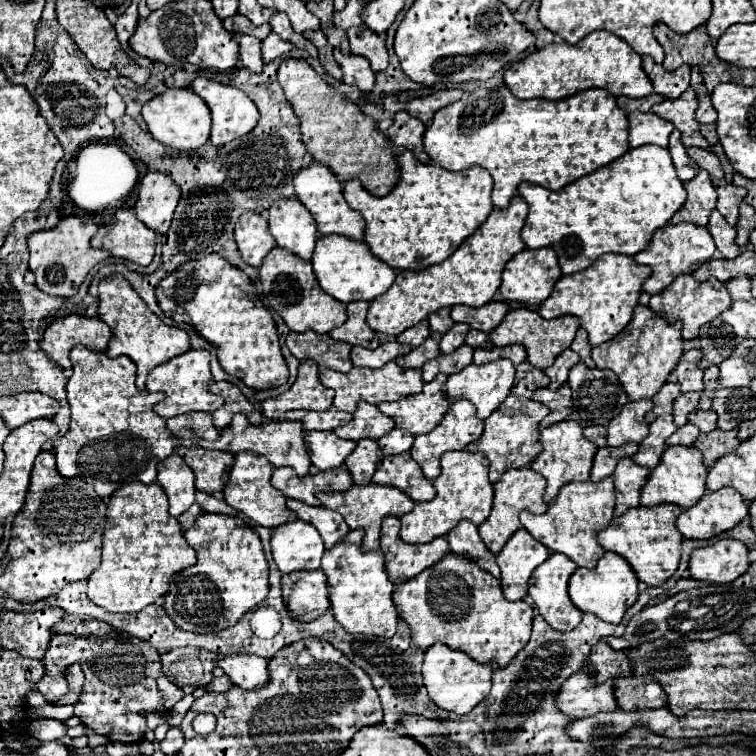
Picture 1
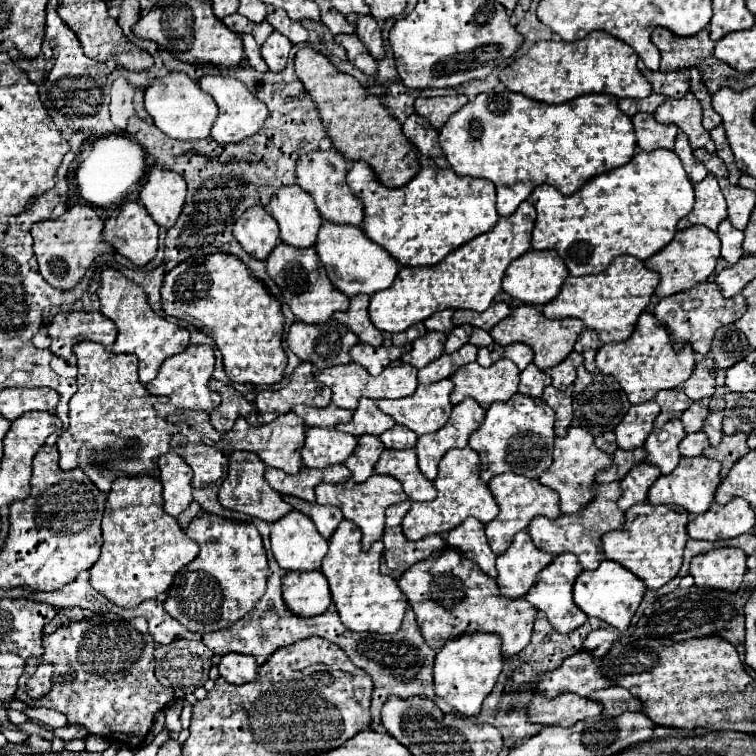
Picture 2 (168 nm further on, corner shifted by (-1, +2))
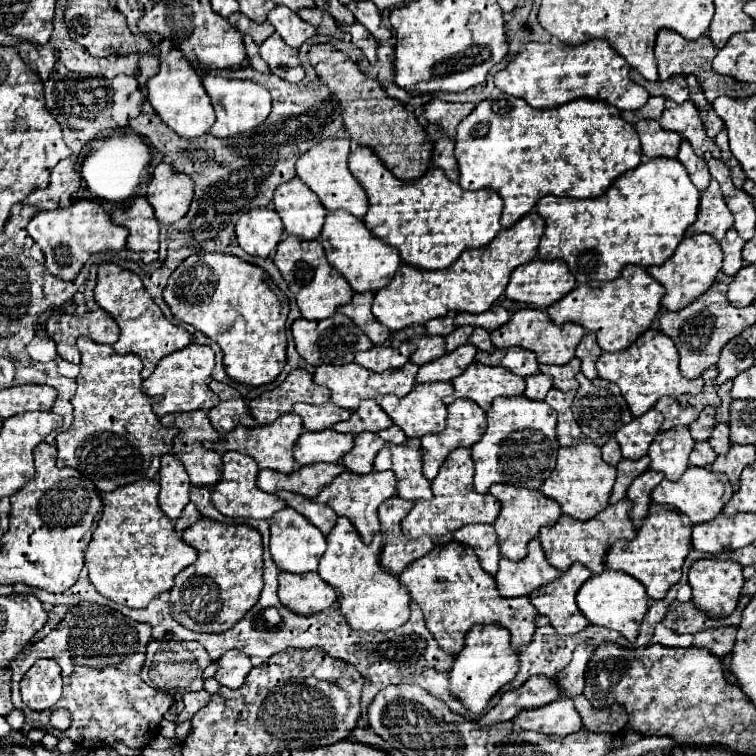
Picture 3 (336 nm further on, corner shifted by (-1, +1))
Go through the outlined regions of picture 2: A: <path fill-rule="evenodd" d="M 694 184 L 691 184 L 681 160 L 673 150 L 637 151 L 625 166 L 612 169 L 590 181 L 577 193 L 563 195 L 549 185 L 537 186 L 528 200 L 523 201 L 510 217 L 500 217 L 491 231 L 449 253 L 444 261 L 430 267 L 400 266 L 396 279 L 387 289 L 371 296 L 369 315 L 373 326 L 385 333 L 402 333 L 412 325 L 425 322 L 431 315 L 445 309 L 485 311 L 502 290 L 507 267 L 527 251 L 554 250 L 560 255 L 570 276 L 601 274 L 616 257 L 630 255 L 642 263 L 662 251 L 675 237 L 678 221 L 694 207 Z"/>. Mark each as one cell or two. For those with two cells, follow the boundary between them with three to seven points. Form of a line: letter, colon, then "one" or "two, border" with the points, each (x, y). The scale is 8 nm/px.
A: two, border (529, 199), (536, 213), (531, 234), (532, 248)

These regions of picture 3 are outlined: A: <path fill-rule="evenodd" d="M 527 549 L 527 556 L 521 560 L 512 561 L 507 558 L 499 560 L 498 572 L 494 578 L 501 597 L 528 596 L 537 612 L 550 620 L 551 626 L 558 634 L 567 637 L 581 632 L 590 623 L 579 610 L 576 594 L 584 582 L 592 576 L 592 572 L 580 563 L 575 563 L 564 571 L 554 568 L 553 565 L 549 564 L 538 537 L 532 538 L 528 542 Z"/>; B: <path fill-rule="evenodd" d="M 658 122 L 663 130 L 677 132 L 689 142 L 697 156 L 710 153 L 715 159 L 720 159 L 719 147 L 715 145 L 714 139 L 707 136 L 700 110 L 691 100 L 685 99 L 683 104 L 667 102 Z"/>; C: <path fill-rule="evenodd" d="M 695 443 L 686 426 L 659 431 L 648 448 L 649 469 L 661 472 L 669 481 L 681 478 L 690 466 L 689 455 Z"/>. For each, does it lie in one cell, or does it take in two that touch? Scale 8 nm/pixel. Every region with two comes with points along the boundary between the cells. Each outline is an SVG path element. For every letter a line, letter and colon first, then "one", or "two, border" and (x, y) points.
A: two, border (562, 571), (549, 582), (533, 589), (528, 595)
B: one
C: one

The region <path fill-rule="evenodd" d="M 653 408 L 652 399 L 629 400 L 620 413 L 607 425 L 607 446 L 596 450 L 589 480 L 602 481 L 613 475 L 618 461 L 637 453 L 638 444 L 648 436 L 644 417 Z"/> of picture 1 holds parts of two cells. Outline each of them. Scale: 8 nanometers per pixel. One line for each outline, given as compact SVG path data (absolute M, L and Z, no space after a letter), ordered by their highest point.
M652 399L629 400L607 425L607 446L620 447L623 443L639 444L643 441L649 433L649 423L644 421L644 417L652 408Z
M633 442L623 443L620 447L604 446L598 448L593 457L593 467L589 480L597 482L612 476L618 461L623 460L623 458L631 458L634 453L637 453L637 450L638 444Z

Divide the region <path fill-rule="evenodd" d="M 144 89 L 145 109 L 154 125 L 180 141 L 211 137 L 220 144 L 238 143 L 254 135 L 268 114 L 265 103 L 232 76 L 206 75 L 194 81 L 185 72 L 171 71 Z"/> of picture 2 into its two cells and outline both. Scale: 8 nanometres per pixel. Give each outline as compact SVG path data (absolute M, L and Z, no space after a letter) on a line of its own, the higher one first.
M171 71L165 77L157 77L144 88L144 105L154 125L168 137L180 141L202 140L210 137L218 107L211 95L201 90L198 81L181 71Z
M206 75L198 80L201 90L213 97L218 107L218 114L210 131L210 137L217 143L238 143L245 138L251 137L261 128L268 114L268 108L248 89L244 83L232 76Z

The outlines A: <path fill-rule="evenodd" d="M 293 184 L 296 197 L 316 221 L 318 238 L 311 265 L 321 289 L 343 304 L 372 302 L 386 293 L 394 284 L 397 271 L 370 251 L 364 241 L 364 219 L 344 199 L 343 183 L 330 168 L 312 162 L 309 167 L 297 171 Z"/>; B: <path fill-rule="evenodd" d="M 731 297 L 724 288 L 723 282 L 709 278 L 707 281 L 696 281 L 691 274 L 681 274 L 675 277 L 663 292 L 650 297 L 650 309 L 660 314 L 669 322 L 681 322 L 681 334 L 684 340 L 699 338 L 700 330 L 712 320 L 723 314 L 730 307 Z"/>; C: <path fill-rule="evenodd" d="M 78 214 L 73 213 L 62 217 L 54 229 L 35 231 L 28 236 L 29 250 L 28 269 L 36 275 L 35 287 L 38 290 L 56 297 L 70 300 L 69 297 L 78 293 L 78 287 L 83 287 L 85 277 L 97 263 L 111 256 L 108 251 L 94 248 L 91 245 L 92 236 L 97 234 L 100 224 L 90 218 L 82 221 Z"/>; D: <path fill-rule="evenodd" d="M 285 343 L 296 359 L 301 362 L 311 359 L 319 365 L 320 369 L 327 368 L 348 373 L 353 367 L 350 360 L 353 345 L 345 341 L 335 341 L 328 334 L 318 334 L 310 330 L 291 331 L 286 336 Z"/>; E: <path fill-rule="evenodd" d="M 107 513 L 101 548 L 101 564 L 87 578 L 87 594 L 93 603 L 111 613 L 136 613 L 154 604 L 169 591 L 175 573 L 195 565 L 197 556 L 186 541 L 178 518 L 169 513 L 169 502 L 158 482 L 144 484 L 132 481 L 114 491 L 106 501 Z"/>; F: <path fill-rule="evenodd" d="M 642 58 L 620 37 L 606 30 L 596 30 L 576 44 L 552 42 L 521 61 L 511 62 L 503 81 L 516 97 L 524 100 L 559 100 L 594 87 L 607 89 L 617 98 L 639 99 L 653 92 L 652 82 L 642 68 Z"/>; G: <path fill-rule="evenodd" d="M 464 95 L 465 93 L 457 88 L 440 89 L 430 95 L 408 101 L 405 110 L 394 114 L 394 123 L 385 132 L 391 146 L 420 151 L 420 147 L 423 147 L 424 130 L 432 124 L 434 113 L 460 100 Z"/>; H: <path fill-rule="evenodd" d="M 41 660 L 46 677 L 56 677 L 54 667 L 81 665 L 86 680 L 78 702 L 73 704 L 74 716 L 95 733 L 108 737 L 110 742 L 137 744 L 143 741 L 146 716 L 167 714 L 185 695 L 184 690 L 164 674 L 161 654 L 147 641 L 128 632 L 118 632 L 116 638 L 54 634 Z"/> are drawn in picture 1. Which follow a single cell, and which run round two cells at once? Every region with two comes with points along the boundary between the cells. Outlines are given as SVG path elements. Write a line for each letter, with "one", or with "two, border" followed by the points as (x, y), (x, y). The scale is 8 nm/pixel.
A: two, border (318, 236), (334, 233), (346, 236), (351, 240), (363, 240)
B: one
C: one
D: one
E: one
F: one
G: two, border (405, 109), (415, 116), (425, 126)
H: one

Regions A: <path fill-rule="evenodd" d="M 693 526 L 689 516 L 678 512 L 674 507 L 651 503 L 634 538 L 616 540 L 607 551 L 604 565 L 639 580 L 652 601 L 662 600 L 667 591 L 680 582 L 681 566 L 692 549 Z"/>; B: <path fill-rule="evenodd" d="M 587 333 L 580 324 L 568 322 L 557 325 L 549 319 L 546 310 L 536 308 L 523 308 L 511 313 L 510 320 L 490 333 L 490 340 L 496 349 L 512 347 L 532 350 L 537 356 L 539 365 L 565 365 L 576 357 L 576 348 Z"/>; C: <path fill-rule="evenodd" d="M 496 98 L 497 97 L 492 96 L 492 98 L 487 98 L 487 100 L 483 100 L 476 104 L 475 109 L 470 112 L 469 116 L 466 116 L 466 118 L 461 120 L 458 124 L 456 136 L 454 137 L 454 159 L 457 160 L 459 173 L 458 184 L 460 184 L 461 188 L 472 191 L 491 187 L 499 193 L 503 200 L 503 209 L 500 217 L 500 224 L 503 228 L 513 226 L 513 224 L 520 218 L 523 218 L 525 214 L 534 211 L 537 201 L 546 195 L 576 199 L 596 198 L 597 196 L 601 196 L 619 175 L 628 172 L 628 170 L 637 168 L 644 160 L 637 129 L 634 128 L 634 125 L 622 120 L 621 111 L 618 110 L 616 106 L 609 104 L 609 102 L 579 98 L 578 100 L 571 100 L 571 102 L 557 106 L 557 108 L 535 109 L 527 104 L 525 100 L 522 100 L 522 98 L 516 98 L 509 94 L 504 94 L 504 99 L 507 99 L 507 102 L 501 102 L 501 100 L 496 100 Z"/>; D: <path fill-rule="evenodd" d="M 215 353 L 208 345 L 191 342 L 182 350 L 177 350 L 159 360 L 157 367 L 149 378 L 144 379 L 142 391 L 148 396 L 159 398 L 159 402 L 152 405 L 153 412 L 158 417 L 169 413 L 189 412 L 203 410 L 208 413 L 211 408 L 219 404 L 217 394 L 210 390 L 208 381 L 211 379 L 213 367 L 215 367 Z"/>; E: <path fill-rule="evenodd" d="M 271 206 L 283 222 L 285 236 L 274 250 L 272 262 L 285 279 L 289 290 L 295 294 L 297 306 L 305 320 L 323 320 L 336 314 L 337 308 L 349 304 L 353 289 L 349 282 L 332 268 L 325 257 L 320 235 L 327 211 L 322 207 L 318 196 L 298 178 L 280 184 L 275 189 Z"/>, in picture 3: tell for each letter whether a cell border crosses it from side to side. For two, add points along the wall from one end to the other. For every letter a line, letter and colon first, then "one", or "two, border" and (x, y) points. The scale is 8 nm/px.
A: one
B: one
C: one
D: one
E: two, border (285, 235), (294, 235), (300, 239), (318, 240)

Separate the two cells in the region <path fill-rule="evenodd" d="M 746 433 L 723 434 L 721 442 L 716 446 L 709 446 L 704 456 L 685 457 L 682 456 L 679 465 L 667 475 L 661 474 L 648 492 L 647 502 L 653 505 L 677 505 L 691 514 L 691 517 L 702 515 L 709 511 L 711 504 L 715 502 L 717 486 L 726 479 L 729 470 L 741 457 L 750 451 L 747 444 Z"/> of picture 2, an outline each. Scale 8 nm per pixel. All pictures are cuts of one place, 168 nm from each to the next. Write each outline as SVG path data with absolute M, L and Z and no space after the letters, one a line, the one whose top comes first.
M746 433L723 434L721 442L716 447L709 446L704 452L704 456L721 463L720 477L722 480L726 479L726 475L733 465L750 451L747 441Z
M682 456L679 465L667 475L661 474L648 492L647 502L653 505L677 505L691 514L691 517L702 515L709 511L715 502L717 486L722 482L720 477L721 463L709 459L707 456Z

